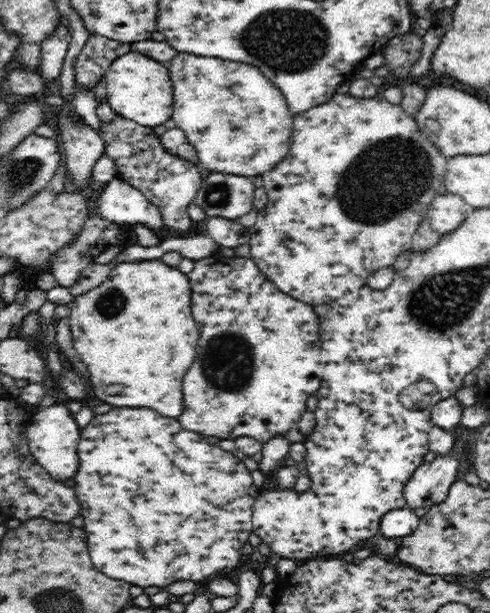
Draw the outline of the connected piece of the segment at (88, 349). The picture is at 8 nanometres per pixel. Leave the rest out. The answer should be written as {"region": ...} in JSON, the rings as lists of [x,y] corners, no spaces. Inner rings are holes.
{"region":[[[155,259],[150,261],[133,261],[133,262],[124,262],[118,265],[115,265],[112,267],[111,272],[109,273],[108,279],[99,285],[96,289],[91,289],[89,293],[85,293],[84,295],[81,295],[77,298],[75,298],[73,307],[70,308],[71,315],[69,315],[67,322],[71,327],[71,334],[72,334],[72,343],[75,351],[77,352],[77,356],[80,359],[80,361],[83,361],[85,365],[87,365],[87,371],[89,371],[89,375],[91,375],[91,381],[93,381],[93,387],[95,387],[95,397],[90,398],[97,398],[101,402],[109,403],[109,405],[113,405],[115,408],[123,408],[123,407],[133,407],[133,408],[149,408],[154,409],[157,413],[160,413],[161,415],[164,415],[165,417],[172,417],[176,418],[180,413],[183,413],[183,393],[181,393],[181,381],[183,381],[183,375],[187,373],[187,369],[191,367],[191,361],[195,359],[195,353],[197,353],[197,339],[199,339],[199,329],[197,329],[197,325],[195,325],[195,321],[193,321],[193,317],[191,317],[191,300],[192,300],[192,293],[191,293],[191,285],[188,279],[188,275],[185,275],[185,273],[182,273],[177,268],[173,268],[172,266],[169,266],[161,259]],[[111,385],[123,385],[123,389],[121,389],[121,393],[113,393],[111,395]]]}

